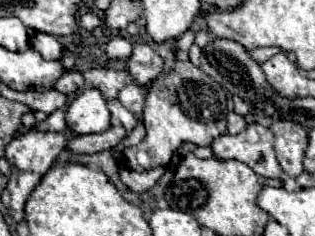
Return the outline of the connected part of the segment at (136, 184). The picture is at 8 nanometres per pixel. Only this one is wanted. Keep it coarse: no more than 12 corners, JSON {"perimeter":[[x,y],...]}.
{"perimeter":[[164,166],[134,172],[120,168],[128,190],[142,194],[160,180]]}

